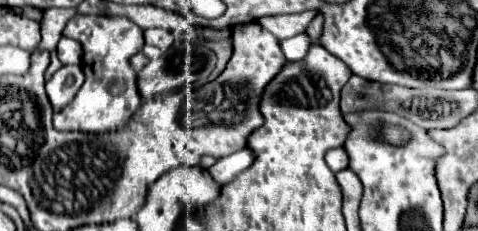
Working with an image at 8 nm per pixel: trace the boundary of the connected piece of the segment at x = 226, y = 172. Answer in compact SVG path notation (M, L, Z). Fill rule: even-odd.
M242 148L240 152L234 152L230 156L220 158L208 172L216 178L216 182L220 186L224 186L226 182L230 182L236 174L240 174L242 170L246 170L250 164L254 162L254 152L250 148Z

